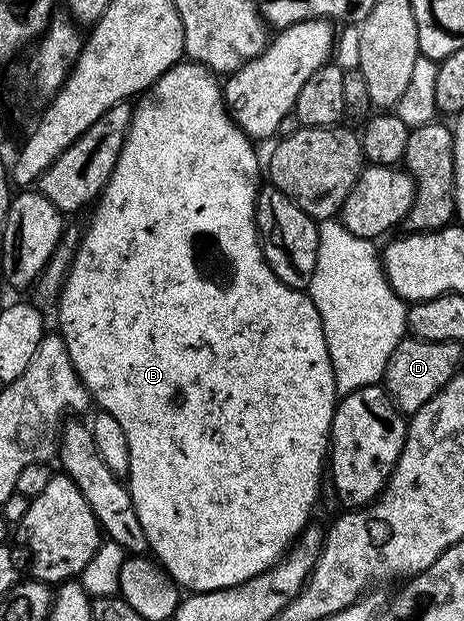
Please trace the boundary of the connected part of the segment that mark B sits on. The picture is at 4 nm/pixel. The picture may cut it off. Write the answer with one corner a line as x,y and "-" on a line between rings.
196,63
172,65
150,89
145,90
143,96
136,102
131,127
127,131
123,151
115,163
115,171
111,171
111,179
105,184
105,190
102,191
101,196
97,198
92,206
91,214
93,213
93,218
90,219
89,226
85,229
85,234
83,232
80,234
79,244
73,254
73,261
69,264
69,273
66,275
65,283
62,285
61,292
55,301
55,304
57,304
57,321
61,324
59,332
61,338
65,341
67,355
71,355
71,363
75,367
79,379
85,384
85,390
89,393
92,404
94,406
98,405
96,408
100,412
110,413
115,419
115,423
119,423
119,427
123,427
123,435
127,435
127,447
129,448
127,484
129,494
133,500
135,515
139,515
139,523
143,523
143,531
149,540
152,556
160,562
165,572
175,580
182,590
194,593
206,593
212,589
226,589
259,575
263,570
276,565
285,556
290,546
296,542
297,538
305,532
310,524
309,512
312,511
313,504
316,503
317,496
321,493
321,472
324,469
326,472
327,469
327,458
331,452
333,413
337,409
339,400
337,384
335,383
335,371
331,363
331,355
327,351
327,339
323,335
323,323
319,319
319,311
315,307
315,303
310,299
308,292
287,287
287,283
283,283
278,279
275,271
271,271
271,267
261,250
261,240
257,234
257,194
259,186
262,184
260,181
263,181
263,161
262,158
261,161
257,158
253,145
254,142
233,120
225,103
222,82
210,70

